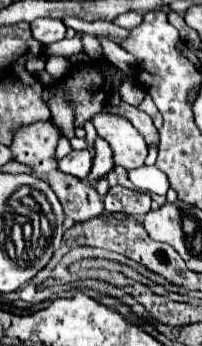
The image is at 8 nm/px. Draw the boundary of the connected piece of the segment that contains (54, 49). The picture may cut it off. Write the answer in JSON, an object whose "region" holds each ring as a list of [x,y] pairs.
{"region":[[[75,33],[75,37],[71,39],[63,39],[59,43],[53,43],[49,47],[43,49],[45,55],[63,55],[63,57],[71,57],[73,53],[79,53],[83,47],[81,47],[81,39],[83,39],[83,33]]]}

